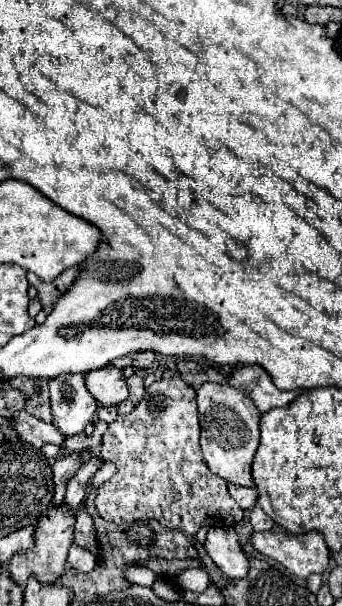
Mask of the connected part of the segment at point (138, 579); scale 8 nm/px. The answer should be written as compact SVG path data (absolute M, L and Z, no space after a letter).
M145 566L127 568L127 576L131 576L131 582L143 584L143 586L153 586L159 578L155 572L151 572L151 568L145 568Z

